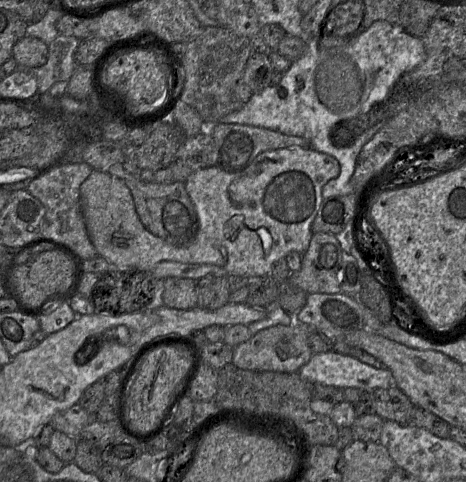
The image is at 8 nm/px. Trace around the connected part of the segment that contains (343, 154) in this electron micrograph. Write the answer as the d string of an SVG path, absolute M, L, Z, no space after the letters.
M385 20L373 22L372 25L346 45L329 48L321 45L318 37L306 38L305 52L299 59L292 62L278 85L270 85L260 92L254 92L240 110L222 117L219 123L259 126L308 139L312 149L333 156L340 165L338 177L331 179L324 185L322 189L323 198L349 195L354 193L351 177L363 146L372 139L387 121L381 121L365 130L348 147L340 147L333 142L334 127L347 118L366 115L373 106L385 101L391 95L395 84L410 82L409 80L404 81L404 79L409 71L419 66L426 59L425 47L421 37L415 37L407 33L401 26L391 24Z

